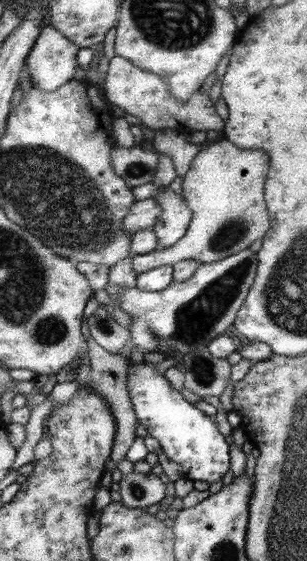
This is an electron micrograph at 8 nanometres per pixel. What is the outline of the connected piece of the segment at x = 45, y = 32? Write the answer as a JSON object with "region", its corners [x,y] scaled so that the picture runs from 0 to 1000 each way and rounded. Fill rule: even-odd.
{"region":[[[156,43],[134,45],[107,82],[81,102],[81,127],[101,137],[104,153],[140,164],[173,164],[199,157],[215,146],[238,143],[235,139],[257,119],[251,111],[254,89],[257,86],[182,50]]]}

